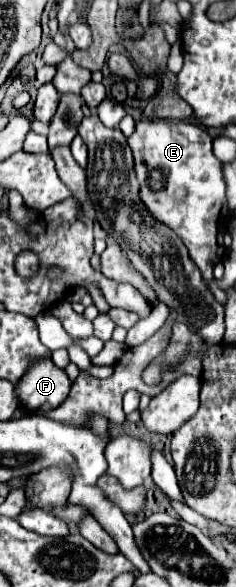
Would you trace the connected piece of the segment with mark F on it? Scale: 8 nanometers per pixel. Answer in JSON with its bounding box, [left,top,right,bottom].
[17,357,71,413]

